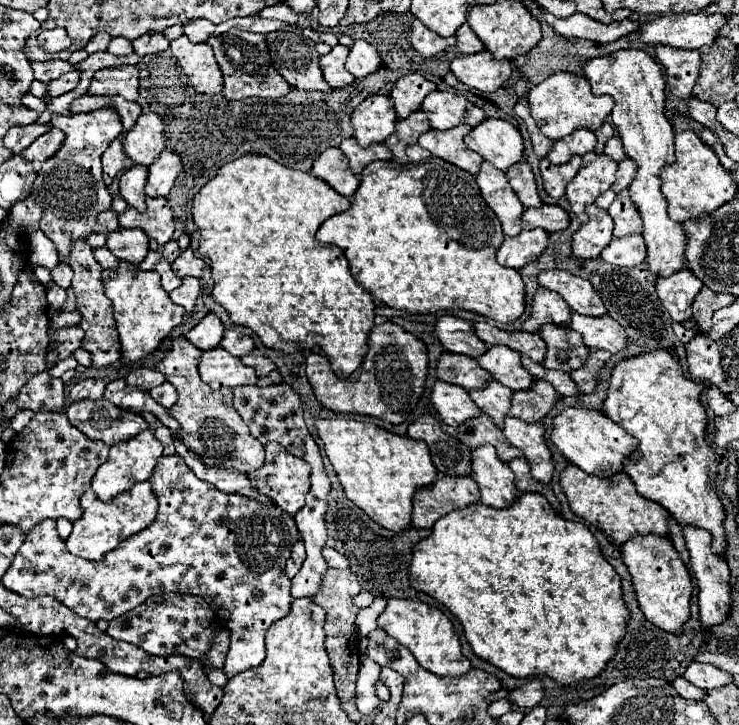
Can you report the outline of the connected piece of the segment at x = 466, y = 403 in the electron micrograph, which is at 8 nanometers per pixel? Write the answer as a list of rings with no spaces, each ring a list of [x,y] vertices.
[[[444,381],[434,383],[432,393],[430,393],[430,403],[438,411],[440,419],[452,427],[464,423],[472,415],[480,415],[478,407],[474,405],[474,401],[470,399],[470,395],[464,387],[450,385]]]

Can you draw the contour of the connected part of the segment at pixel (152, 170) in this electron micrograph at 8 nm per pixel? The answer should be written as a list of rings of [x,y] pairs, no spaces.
[[[162,151],[160,157],[148,165],[148,181],[146,181],[146,195],[148,197],[166,197],[182,171],[180,157],[172,151]]]

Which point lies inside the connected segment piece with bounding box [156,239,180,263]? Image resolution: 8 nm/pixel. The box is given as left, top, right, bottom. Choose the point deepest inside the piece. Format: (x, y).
(170, 250)

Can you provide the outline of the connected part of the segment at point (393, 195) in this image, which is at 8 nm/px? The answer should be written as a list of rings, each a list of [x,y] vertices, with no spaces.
[[[432,157],[426,163],[410,163],[410,165],[398,165],[394,161],[372,161],[360,175],[360,185],[358,185],[356,193],[352,195],[350,209],[326,219],[320,225],[318,233],[316,233],[318,243],[334,243],[344,251],[344,255],[346,255],[346,259],[350,263],[352,277],[358,283],[362,283],[362,287],[368,293],[378,297],[388,307],[404,309],[408,313],[436,313],[436,311],[446,311],[446,309],[464,309],[464,311],[480,313],[480,315],[484,315],[488,319],[494,319],[494,321],[500,321],[500,323],[512,323],[524,311],[524,281],[522,281],[522,277],[520,277],[520,273],[516,269],[502,267],[496,261],[496,251],[498,251],[502,239],[504,239],[504,233],[502,233],[500,221],[494,215],[494,211],[486,205],[486,201],[482,199],[480,189],[478,189],[476,181],[474,181],[474,175],[470,175],[468,171],[464,171],[464,169],[444,161],[440,157]]]

